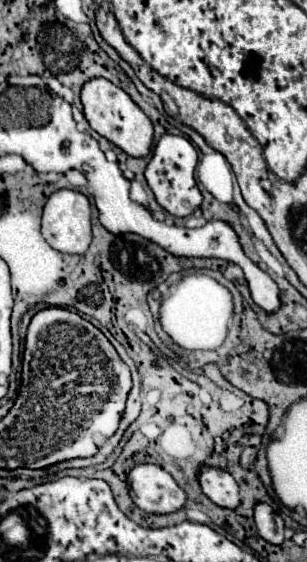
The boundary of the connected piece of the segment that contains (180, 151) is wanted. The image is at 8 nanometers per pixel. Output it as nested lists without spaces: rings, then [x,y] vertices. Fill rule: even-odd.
[[[163,135],[153,151],[149,165],[147,165],[145,177],[147,177],[147,183],[149,183],[157,203],[175,217],[191,215],[203,201],[203,195],[195,183],[197,159],[199,159],[199,155],[189,139],[179,137],[179,135]]]

